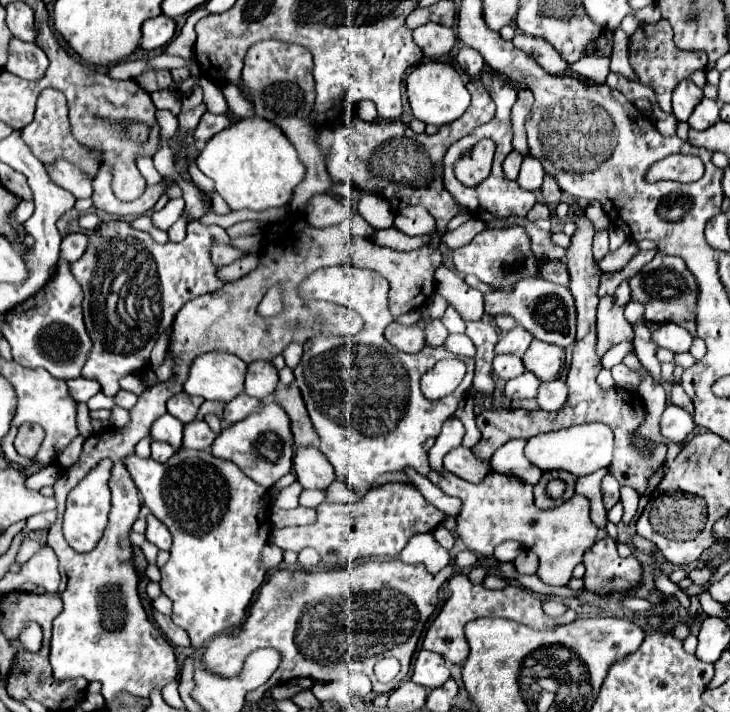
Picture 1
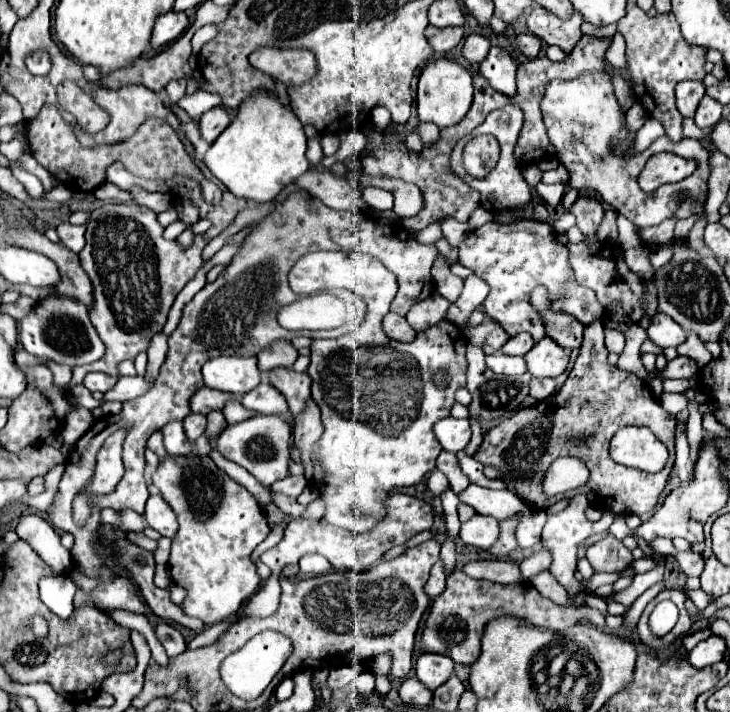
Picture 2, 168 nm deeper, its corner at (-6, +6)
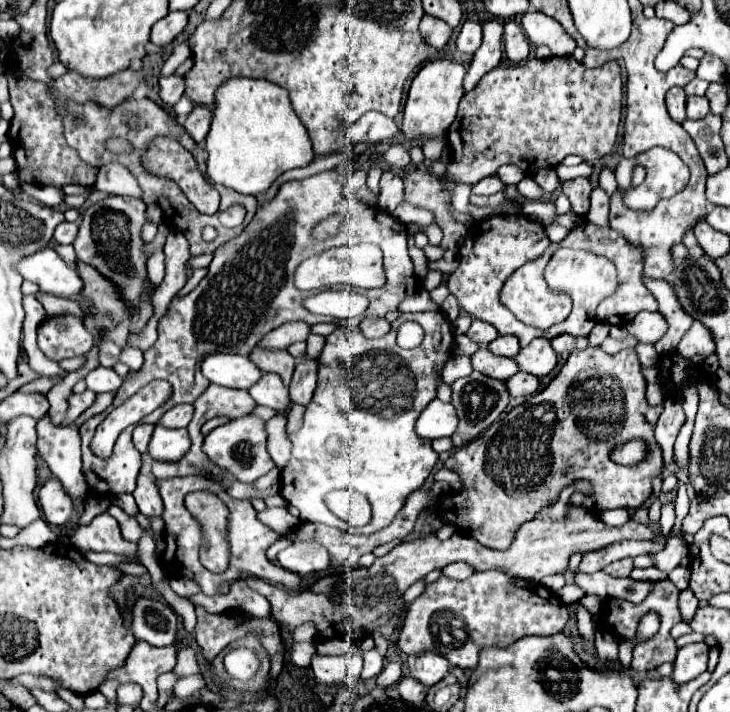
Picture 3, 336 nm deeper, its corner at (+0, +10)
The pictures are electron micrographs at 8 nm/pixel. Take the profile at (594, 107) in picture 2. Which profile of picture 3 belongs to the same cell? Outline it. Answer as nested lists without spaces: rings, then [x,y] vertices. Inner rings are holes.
[[[651,148],[649,152],[643,152],[641,156],[637,156],[637,160],[623,158],[615,168],[615,178],[617,178],[617,184],[625,190],[627,206],[631,206],[635,210],[643,210],[643,208],[653,208],[653,204],[657,204],[659,200],[675,196],[679,190],[683,190],[689,182],[689,170],[675,152],[671,152],[667,148]],[[635,164],[643,164],[647,168],[647,178],[641,186],[631,188],[629,180],[631,180],[631,170]]]

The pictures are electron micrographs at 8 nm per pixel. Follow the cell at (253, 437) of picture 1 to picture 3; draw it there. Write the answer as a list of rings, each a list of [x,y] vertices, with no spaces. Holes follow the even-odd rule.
[[[243,416],[239,420],[231,420],[231,422],[215,428],[215,430],[211,430],[205,436],[203,452],[207,454],[207,458],[215,466],[231,472],[239,482],[251,484],[257,478],[261,478],[263,474],[267,474],[271,468],[275,468],[275,462],[271,460],[265,444],[267,444],[265,422],[257,416]]]

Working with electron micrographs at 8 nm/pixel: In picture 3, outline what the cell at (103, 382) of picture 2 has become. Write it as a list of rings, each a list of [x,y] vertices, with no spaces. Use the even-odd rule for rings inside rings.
[[[97,366],[95,370],[91,370],[85,376],[85,382],[87,382],[89,390],[99,394],[99,392],[115,392],[115,390],[119,390],[119,386],[123,384],[123,378],[117,376],[113,368]]]

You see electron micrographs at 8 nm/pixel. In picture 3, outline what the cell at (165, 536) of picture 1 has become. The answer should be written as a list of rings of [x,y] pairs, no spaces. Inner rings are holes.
[[[145,472],[137,478],[137,488],[133,490],[133,498],[137,502],[139,512],[145,516],[161,516],[163,514],[163,502],[159,496],[159,488],[153,478],[149,478]]]

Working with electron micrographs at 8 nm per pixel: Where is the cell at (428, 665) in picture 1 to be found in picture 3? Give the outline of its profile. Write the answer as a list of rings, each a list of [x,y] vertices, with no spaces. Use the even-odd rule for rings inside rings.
[[[413,654],[407,658],[411,676],[425,686],[437,684],[447,672],[449,662],[439,654]]]

